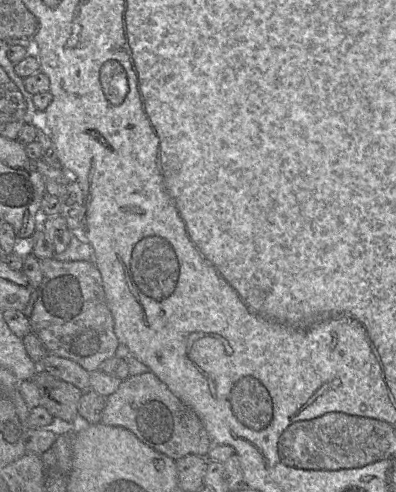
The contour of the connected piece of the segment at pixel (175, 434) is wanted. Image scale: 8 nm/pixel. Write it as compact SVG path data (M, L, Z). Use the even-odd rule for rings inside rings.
M150 371L127 377L116 392L106 397L101 422L130 430L144 444L173 460L189 454L206 457L212 446L211 439L196 413Z

